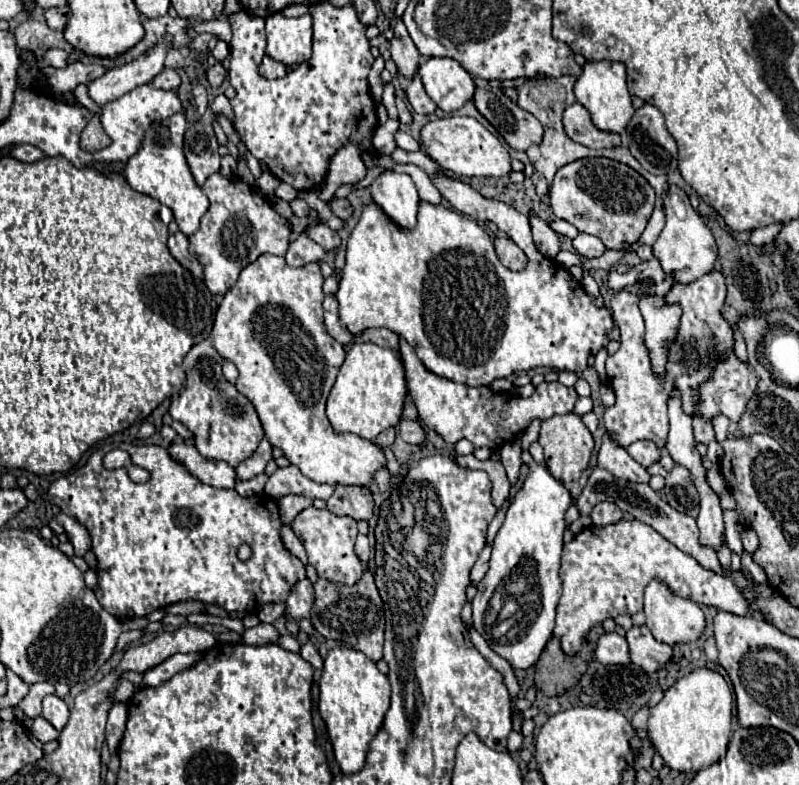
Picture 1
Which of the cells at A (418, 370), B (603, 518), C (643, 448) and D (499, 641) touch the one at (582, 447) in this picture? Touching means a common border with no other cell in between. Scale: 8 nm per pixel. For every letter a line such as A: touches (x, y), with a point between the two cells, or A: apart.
A: touches (557, 414)
B: apart
C: apart
D: touches (552, 475)

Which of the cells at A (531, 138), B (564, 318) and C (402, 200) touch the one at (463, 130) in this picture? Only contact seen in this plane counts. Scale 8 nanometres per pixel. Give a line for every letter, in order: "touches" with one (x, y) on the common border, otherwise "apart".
A: touches (503, 142)
B: touches (452, 175)
C: apart

